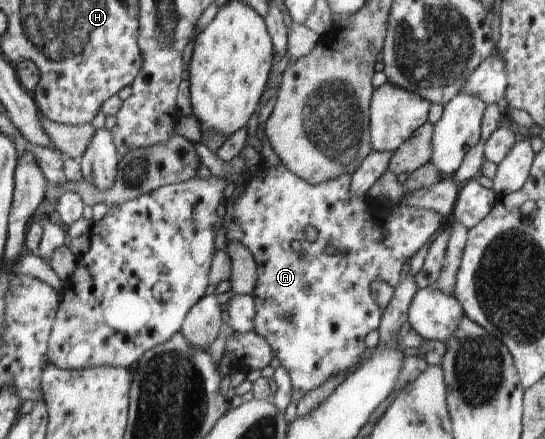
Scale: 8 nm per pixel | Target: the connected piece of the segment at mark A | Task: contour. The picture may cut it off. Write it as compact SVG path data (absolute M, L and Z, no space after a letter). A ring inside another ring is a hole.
M275 159L275 164L267 166L263 171L263 182L249 181L246 184L246 189L238 196L239 200L234 200L231 204L227 204L224 222L222 223L222 226L225 227L226 242L237 241L244 244L256 262L256 285L251 294L254 298L256 308L253 330L258 335L262 335L271 347L274 357L277 356L279 358L280 364L289 373L292 384L291 401L293 402L298 402L300 398L303 398L304 394L312 391L315 387L321 386L330 376L339 373L347 374L365 362L368 354L368 349L365 346L365 336L371 330L378 329L383 312L373 298L372 283L375 281L385 281L395 288L399 284L399 274L401 274L403 264L410 260L416 252L419 252L419 248L426 242L429 242L431 236L437 234L437 230L441 226L442 216L438 212L402 205L401 203L394 206L386 206L378 200L368 199L367 196L360 197L350 194L350 179L350 174L344 174L337 178L329 179L324 183L312 185L305 182L302 178L295 176L283 163ZM309 224L318 232L317 239L314 242L309 241L305 234L305 228ZM293 240L297 240L301 244L301 250L297 253L291 249L291 242Z

